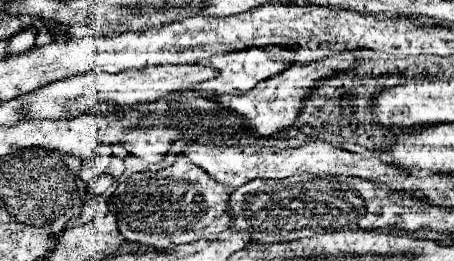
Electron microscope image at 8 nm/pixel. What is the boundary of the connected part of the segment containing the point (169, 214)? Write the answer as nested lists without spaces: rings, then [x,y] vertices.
[[[182,154],[164,170],[138,172],[120,182],[108,198],[108,210],[116,216],[118,228],[126,240],[138,242],[138,232],[154,234],[156,230],[200,230],[226,212],[232,188],[210,178],[200,166],[188,162]]]

